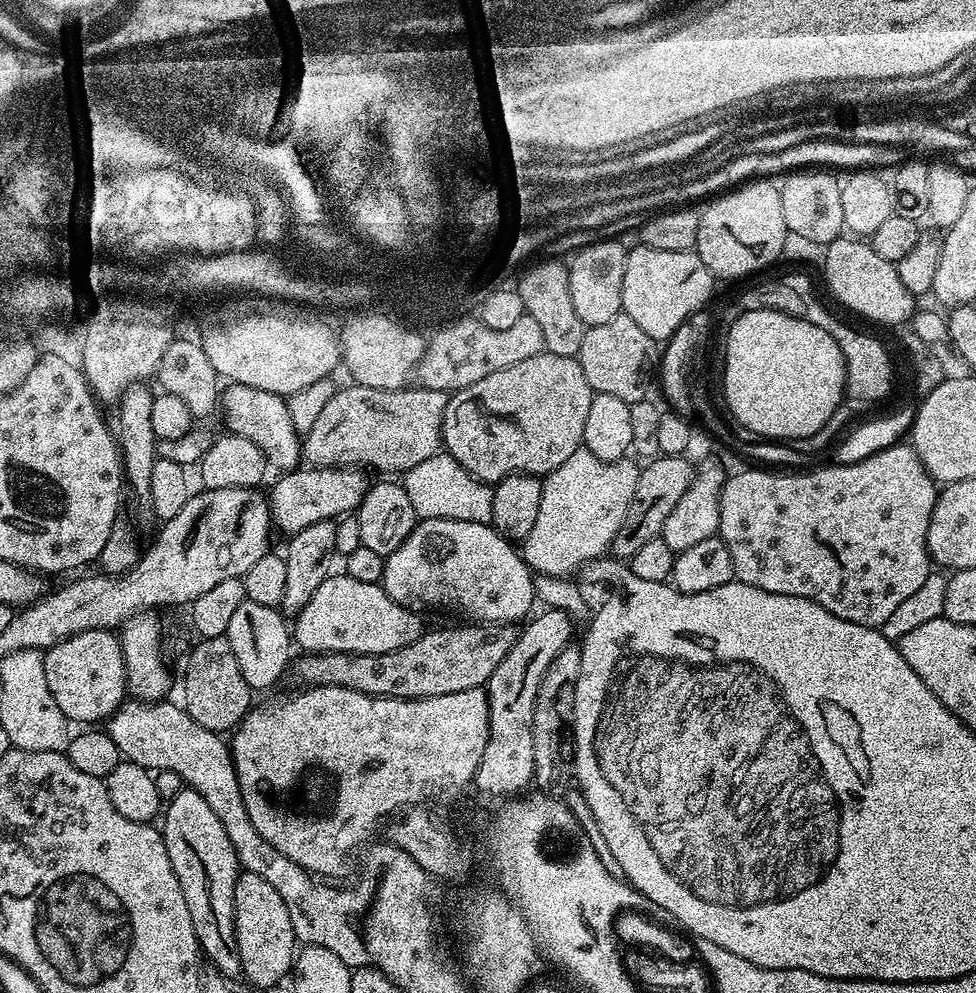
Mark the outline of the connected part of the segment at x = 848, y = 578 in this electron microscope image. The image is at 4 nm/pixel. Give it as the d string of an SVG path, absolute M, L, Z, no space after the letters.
M911 443L892 444L886 450L875 452L870 458L860 460L857 464L833 463L832 468L820 468L817 472L811 470L788 470L759 472L759 467L752 466L749 472L736 472L727 477L724 488L720 492L720 531L726 550L730 550L730 558L734 562L734 574L746 586L758 586L758 590L766 590L770 594L790 594L798 598L813 600L818 606L830 610L838 618L846 618L846 622L854 622L858 626L880 628L890 618L892 611L905 598L910 598L926 578L933 575L934 561L928 555L928 531L930 518L934 514L934 506L938 495L937 481L932 479L924 463L918 458Z

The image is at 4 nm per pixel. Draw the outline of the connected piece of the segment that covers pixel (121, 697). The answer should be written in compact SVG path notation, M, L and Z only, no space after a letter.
M86 630L82 634L74 634L43 653L46 680L50 686L50 693L58 702L59 709L69 722L80 723L80 726L96 726L99 722L107 721L109 716L119 710L126 699L128 679L122 658L120 637L115 631Z

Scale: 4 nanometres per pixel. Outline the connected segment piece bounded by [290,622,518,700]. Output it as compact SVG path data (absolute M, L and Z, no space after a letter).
M468 622L465 625L465 628L425 631L418 642L410 642L410 646L402 646L402 650L390 650L390 654L300 654L291 661L290 672L304 686L333 684L371 696L403 700L434 698L438 694L458 694L458 690L484 688L490 674L498 670L498 662L510 654L510 646L514 646L518 632L511 624Z

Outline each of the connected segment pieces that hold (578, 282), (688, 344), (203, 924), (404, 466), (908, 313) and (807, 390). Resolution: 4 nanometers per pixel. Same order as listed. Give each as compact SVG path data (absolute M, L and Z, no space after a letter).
M596 240L593 244L586 245L573 260L567 261L570 299L574 302L578 318L582 318L585 326L602 326L602 322L610 322L610 318L621 315L622 274L626 274L627 257L628 248L618 241Z
M704 310L695 312L668 338L658 360L658 384L660 380L662 392L677 415L712 433L718 441L730 444L734 436L729 426L718 416L700 382L712 336L712 322L706 313Z
M187 786L174 799L167 801L162 812L163 820L162 835L166 842L166 854L170 854L170 866L174 866L174 874L178 874L178 886L182 886L182 898L186 898L190 922L194 922L194 934L200 943L200 951L207 959L208 956L212 959L211 967L221 976L239 977L242 971L234 922L234 886L242 869L240 859L237 858L234 846L230 842L230 834L226 834L226 826L222 826L218 814L210 810L206 798L202 798L202 794Z
M353 383L351 387L337 390L334 398L326 402L322 414L314 422L314 427L303 437L302 456L309 465L318 468L357 467L361 470L377 468L380 472L405 474L418 463L425 462L441 451L449 393L419 386L405 386L396 392L367 388L357 383Z
M841 238L831 240L823 249L824 280L832 291L832 296L844 308L873 320L876 324L907 324L917 311L918 300L902 286L898 270L886 258L874 254L871 243L860 238Z
M763 308L762 310L750 310L746 314L742 314L733 324L727 325L726 331L728 331L728 341L724 344L724 400L728 403L733 418L742 427L757 432L755 434L757 437L771 438L776 442L791 442L806 438L822 430L830 416L834 414L834 410L838 409L839 404L846 399L846 389L844 387L846 370L844 369L842 350L838 346L838 342L834 342L832 336L826 330L822 330L805 320L787 316L784 312L775 312Z

